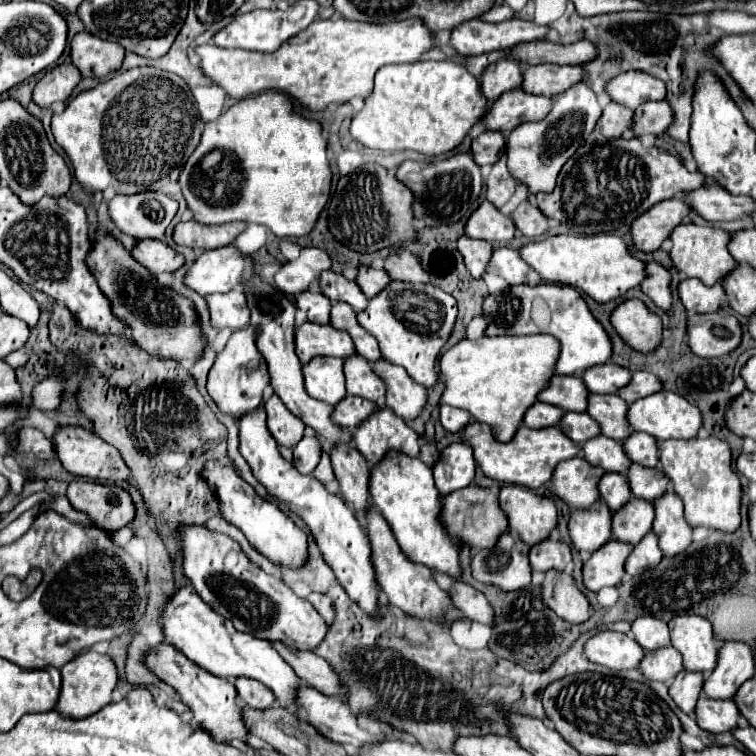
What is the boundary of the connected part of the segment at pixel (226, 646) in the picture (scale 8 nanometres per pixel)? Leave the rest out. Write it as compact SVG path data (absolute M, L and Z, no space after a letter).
M191 585L179 587L175 593L167 595L167 601L159 613L159 625L165 633L165 639L171 641L175 649L179 649L187 659L191 659L205 671L217 677L257 679L275 693L281 707L293 709L295 691L303 685L293 673L293 669L281 659L281 655L271 647L271 643L235 631L231 619L223 619L207 603L203 603L203 599L193 591Z

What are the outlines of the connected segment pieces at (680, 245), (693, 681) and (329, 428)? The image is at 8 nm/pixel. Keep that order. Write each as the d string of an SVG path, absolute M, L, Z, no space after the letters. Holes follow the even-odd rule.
M679 223L671 235L669 235L673 247L669 251L669 257L679 273L685 277L697 277L705 285L715 285L721 281L721 277L731 271L735 265L735 259L727 251L729 233L723 229L715 229L709 225L695 225L695 223Z
M681 671L673 683L669 685L669 695L671 699L677 703L677 707L681 711L685 711L687 715L693 713L695 709L695 703L699 699L699 693L703 689L703 673L699 671ZM701 675L701 677L699 677Z
M255 271L243 275L243 285L247 287L243 291L247 295L247 307L251 311L251 325L257 331L257 349L267 361L273 391L281 397L281 401L287 405L287 409L291 409L291 413L295 413L305 425L311 425L319 433L319 439L321 439L321 445L323 445L325 451L329 447L333 447L335 443L343 443L343 441L349 443L351 433L341 431L341 427L337 427L329 419L333 407L323 403L323 401L315 401L305 393L303 375L301 375L301 361L297 359L295 345L293 345L295 309L293 309L293 303L289 301L289 297L285 293L277 291L273 285L265 283Z

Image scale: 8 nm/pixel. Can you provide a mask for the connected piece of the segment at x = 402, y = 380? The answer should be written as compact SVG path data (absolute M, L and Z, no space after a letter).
M379 357L371 363L371 369L385 381L385 403L399 417L411 421L423 411L423 405L427 401L427 389L423 385L415 385L415 381L407 375L407 371L401 365Z

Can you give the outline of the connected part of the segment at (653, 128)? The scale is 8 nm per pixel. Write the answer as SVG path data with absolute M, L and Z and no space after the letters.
M655 101L655 103L643 103L635 109L631 119L631 131L635 137L641 137L645 133L649 135L661 135L671 125L671 107L667 101Z

